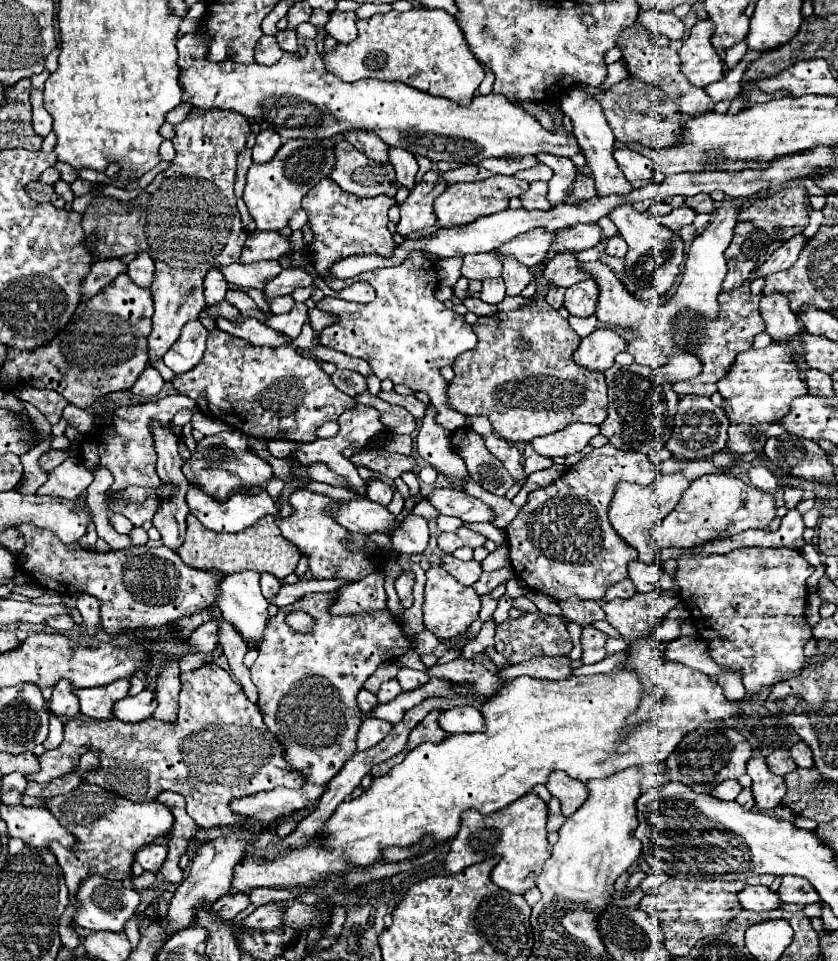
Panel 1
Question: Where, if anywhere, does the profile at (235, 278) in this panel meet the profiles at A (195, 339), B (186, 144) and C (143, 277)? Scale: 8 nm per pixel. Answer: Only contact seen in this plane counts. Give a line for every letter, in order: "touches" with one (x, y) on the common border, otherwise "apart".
A: apart
B: touches (228, 263)
C: apart

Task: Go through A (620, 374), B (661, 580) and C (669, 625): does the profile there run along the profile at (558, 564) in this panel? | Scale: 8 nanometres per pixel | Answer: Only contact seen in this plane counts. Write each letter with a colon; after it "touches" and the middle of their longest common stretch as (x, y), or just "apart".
A: touches (625, 450)
B: touches (627, 564)
C: apart

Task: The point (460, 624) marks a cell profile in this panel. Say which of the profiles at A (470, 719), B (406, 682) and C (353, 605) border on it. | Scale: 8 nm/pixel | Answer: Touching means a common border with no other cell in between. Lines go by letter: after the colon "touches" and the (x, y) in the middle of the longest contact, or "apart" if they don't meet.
A: apart
B: apart
C: apart

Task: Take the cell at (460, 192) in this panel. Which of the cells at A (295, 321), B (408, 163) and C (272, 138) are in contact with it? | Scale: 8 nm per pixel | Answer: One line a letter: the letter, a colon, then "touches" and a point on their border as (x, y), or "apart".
A: apart
B: apart
C: apart

